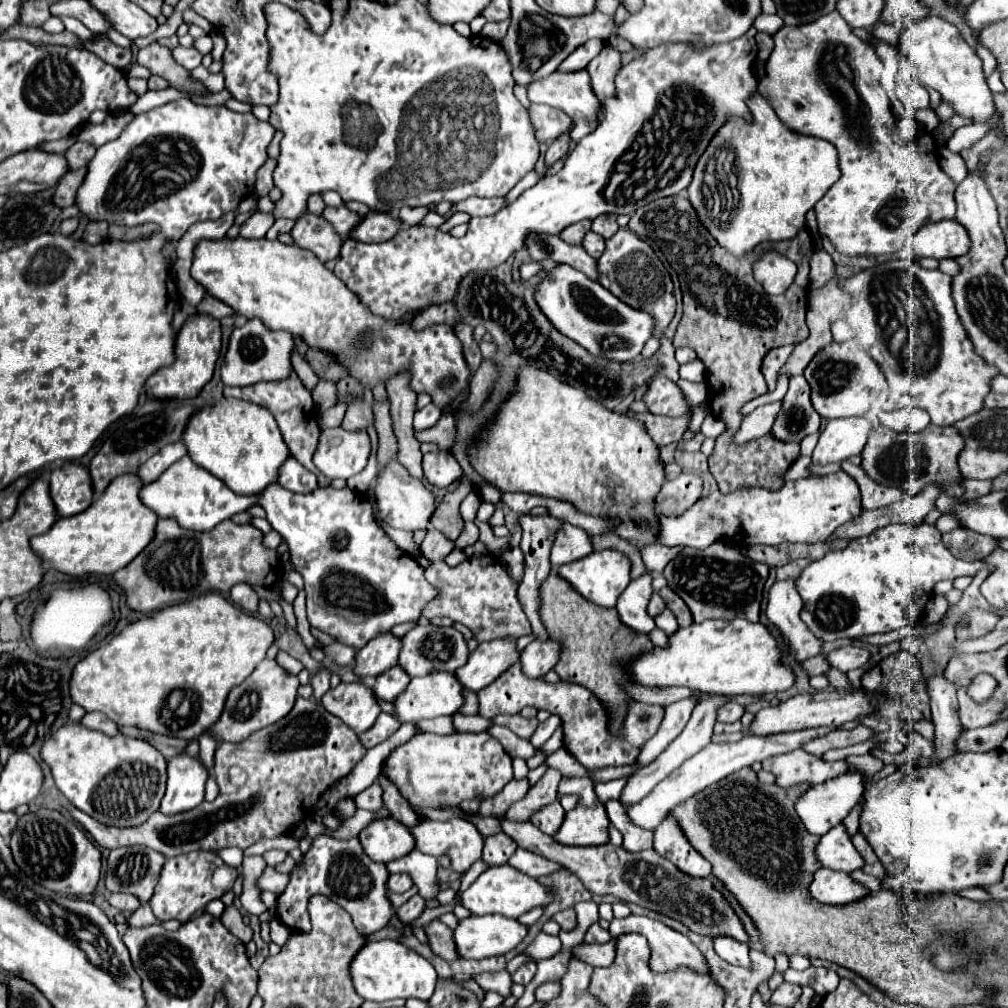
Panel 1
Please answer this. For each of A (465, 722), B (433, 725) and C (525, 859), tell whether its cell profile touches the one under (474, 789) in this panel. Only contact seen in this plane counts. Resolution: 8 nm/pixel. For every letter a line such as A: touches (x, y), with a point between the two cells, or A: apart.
A: touches (471, 731)
B: touches (435, 733)
C: apart

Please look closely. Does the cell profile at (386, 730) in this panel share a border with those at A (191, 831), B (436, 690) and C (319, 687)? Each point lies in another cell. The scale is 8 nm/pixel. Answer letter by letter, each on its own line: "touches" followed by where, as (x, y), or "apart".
A: touches (361, 742)
B: touches (397, 718)
C: apart

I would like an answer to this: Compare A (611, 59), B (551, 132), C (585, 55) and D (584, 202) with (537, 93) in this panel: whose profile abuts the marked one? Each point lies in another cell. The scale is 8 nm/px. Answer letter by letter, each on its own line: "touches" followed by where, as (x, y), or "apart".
A: touches (592, 87)
B: touches (560, 110)
C: touches (570, 71)
D: touches (595, 128)

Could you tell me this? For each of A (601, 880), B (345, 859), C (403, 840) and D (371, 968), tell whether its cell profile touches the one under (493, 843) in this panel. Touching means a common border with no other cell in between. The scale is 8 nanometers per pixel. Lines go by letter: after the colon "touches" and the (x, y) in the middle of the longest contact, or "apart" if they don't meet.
A: touches (510, 838)
B: apart
C: apart
D: apart

